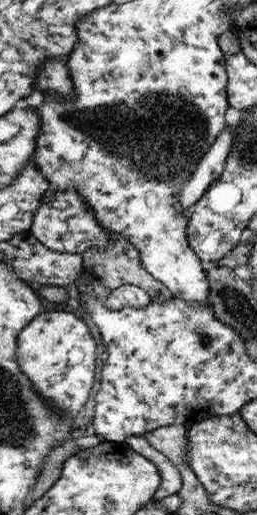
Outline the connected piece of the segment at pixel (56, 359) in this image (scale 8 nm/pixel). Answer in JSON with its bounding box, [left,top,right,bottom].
[19,311,95,416]

